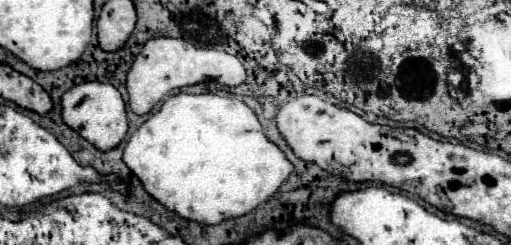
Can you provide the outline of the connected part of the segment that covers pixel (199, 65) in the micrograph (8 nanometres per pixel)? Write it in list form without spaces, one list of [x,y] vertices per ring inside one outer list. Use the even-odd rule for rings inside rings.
[[[151,38],[145,42],[143,50],[135,58],[133,66],[127,72],[127,94],[129,94],[129,106],[135,114],[145,116],[149,114],[163,96],[167,96],[175,88],[193,86],[207,80],[217,80],[223,86],[237,86],[245,80],[245,68],[237,56],[231,56],[227,52],[219,50],[203,50],[195,48],[193,44],[185,40],[175,38]]]

